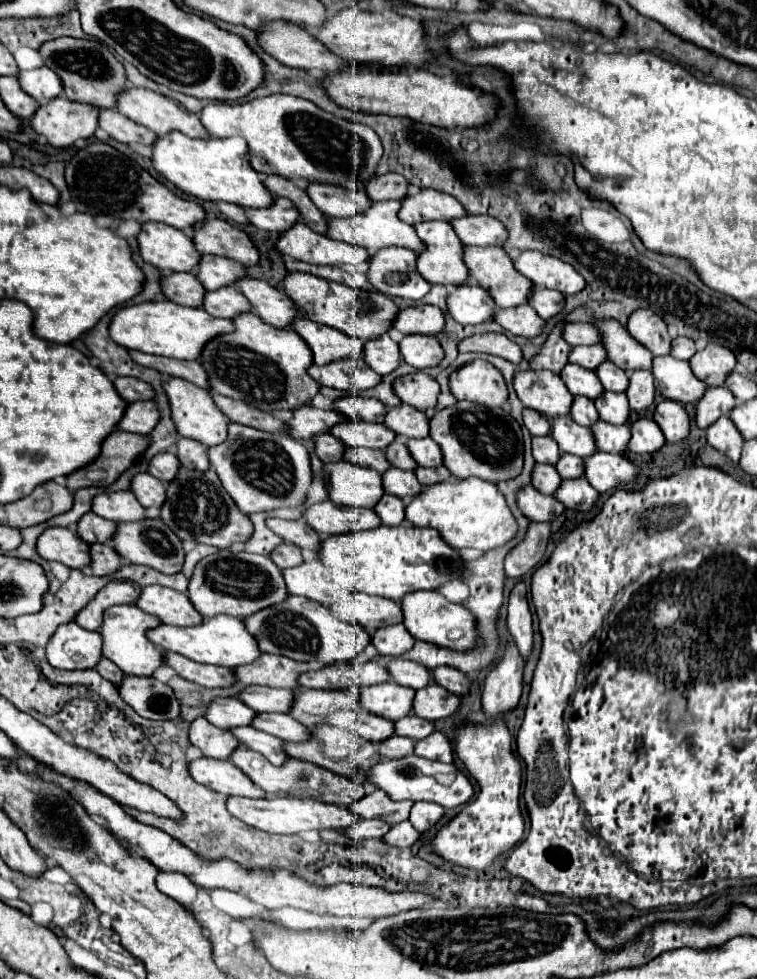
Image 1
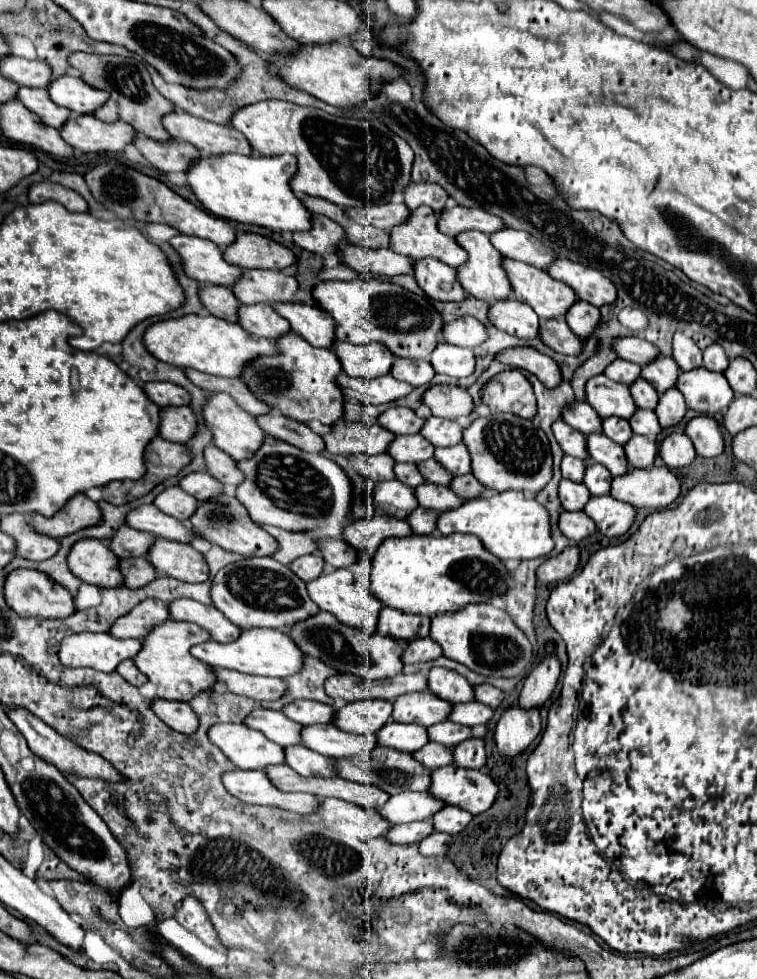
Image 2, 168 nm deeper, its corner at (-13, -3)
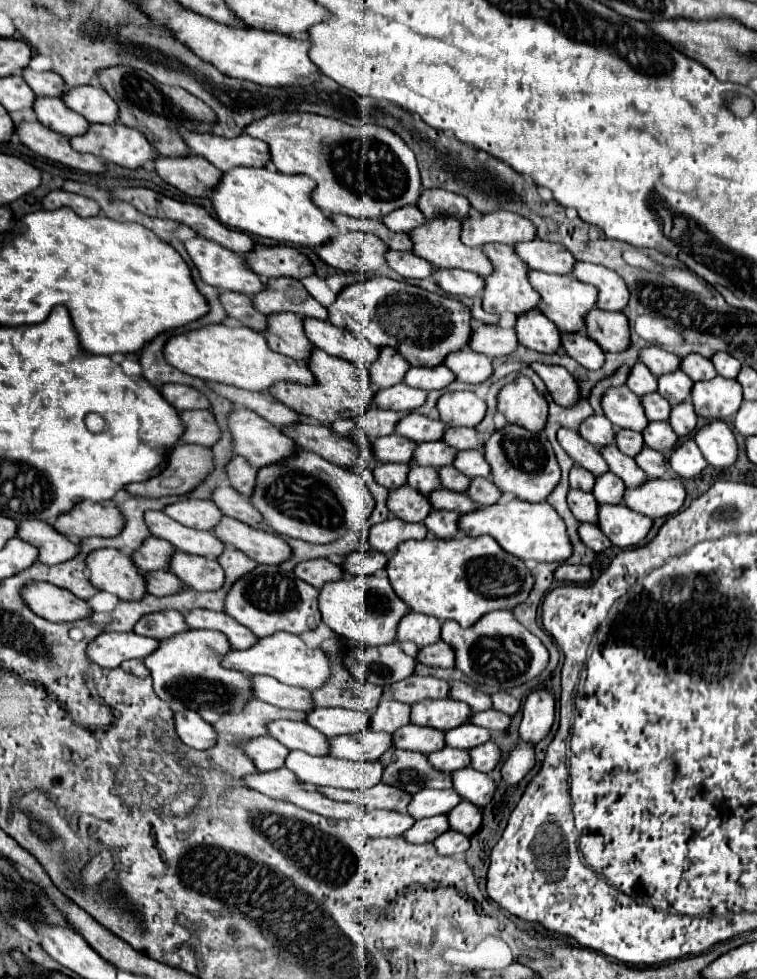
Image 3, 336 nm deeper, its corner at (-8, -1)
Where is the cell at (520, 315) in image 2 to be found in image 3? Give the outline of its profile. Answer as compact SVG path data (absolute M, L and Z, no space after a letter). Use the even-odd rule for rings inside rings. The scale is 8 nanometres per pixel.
M529 311L517 317L517 339L537 353L557 353L561 349L561 331L541 311Z

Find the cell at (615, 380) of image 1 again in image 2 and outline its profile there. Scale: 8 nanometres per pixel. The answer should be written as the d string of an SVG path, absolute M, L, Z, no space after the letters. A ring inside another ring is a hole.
M638 377L632 385L630 385L630 393L632 399L636 401L638 407L644 409L654 409L656 401L658 401L658 393L652 389L652 385L648 385L648 381L644 381L642 377Z

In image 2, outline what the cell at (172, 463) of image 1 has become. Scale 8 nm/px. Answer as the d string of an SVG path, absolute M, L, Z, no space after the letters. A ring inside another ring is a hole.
M196 471L196 473L184 475L180 479L178 487L184 489L186 493L194 495L198 501L206 501L208 497L214 497L216 493L222 491L220 481L216 481L214 477L210 477L206 471Z

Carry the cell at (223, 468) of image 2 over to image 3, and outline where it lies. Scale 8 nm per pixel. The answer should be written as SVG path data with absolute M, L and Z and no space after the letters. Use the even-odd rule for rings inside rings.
M235 455L229 461L229 465L227 465L227 475L229 475L229 483L231 483L233 489L237 489L239 493L243 493L245 497L251 497L253 495L257 469L251 467L247 459Z

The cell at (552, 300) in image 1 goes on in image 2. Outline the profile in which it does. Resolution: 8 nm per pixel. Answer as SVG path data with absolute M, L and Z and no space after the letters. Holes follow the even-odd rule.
M576 301L566 311L564 321L572 329L572 333L576 333L578 337L586 337L586 335L596 331L596 327L600 323L600 311L598 311L598 307L590 305L586 301Z

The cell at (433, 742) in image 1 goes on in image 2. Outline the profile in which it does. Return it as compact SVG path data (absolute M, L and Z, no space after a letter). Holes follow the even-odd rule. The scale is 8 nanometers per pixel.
M468 739L456 747L452 747L454 763L458 767L472 767L482 769L486 765L486 751L482 739Z

